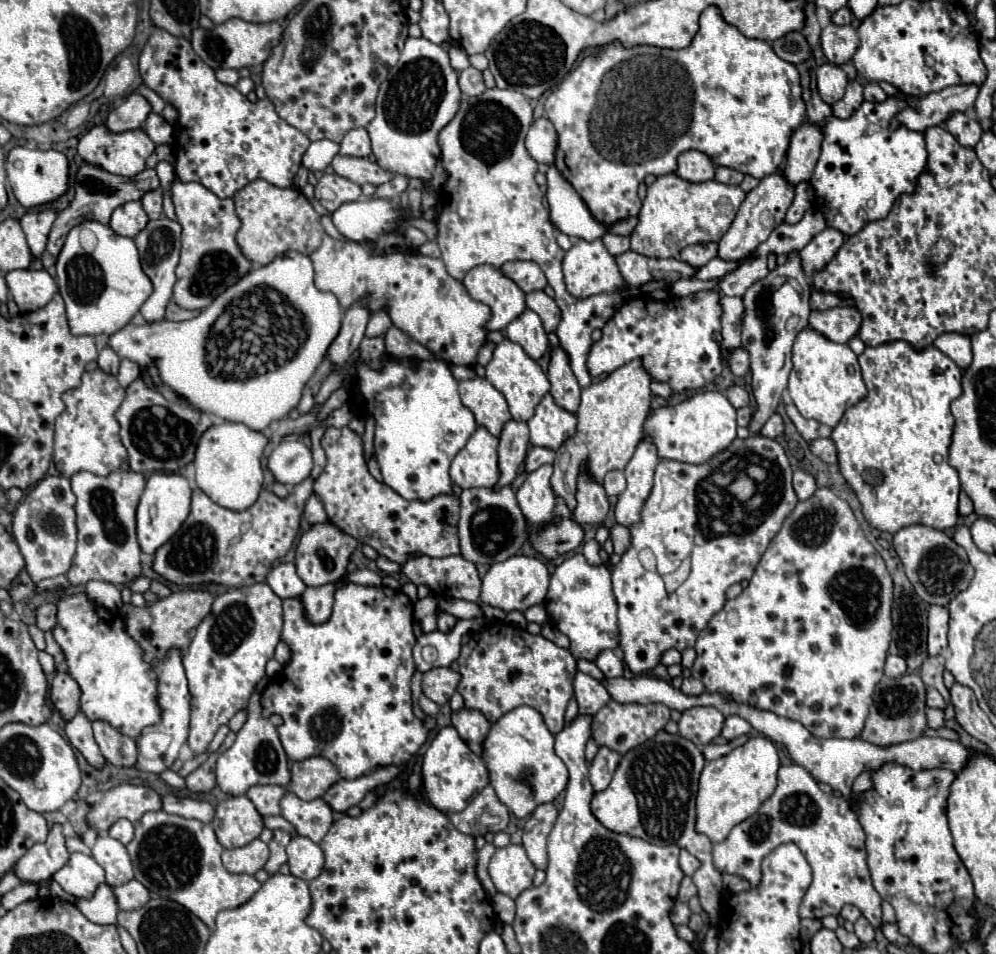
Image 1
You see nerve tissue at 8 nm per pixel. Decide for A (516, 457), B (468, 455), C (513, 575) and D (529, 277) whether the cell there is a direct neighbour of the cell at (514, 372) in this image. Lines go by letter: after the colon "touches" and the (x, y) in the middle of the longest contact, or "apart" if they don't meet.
A: touches (518, 420)
B: apart
C: apart
D: apart

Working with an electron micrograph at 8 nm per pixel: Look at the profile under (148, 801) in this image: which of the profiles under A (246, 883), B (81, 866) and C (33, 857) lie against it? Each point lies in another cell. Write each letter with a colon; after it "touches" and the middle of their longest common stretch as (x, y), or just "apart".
A: touches (146, 812)
B: apart
C: apart

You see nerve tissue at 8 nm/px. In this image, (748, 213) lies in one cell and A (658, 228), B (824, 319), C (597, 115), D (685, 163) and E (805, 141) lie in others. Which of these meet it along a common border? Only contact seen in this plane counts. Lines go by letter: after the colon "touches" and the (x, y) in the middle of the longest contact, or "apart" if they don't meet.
A: touches (734, 218)
B: apart
C: touches (771, 173)
D: apart
E: touches (786, 179)

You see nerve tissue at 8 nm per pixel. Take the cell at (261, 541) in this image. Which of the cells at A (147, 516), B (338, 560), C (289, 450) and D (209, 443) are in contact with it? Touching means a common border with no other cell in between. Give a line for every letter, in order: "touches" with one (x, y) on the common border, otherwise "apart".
A: touches (182, 522)
B: touches (295, 543)
C: touches (299, 481)
D: touches (223, 505)

